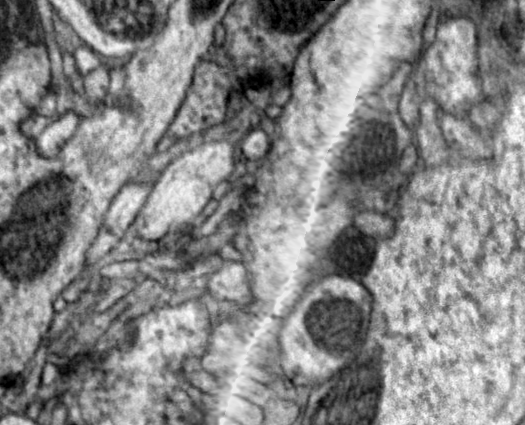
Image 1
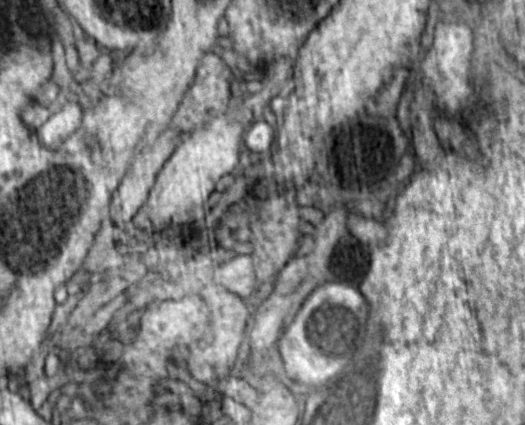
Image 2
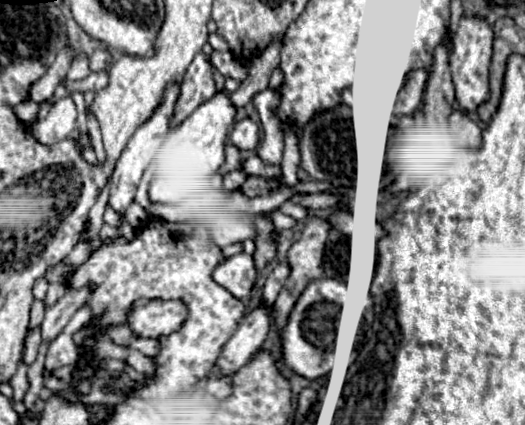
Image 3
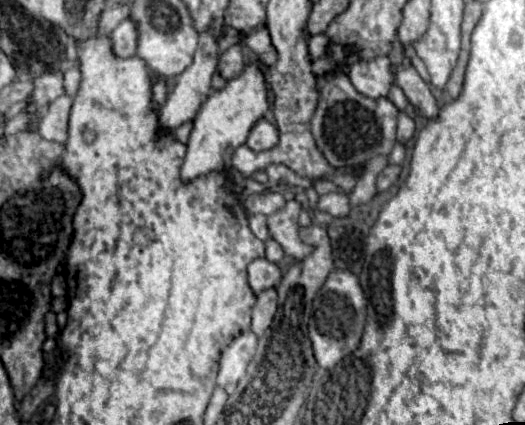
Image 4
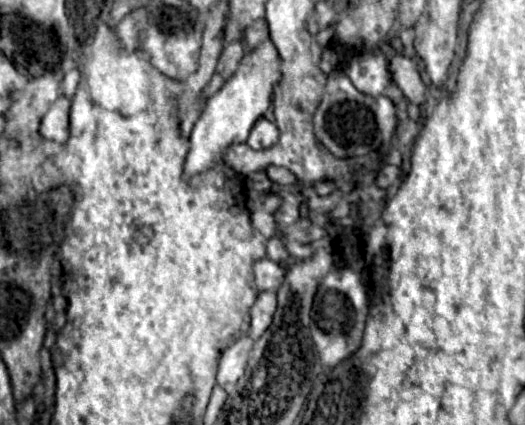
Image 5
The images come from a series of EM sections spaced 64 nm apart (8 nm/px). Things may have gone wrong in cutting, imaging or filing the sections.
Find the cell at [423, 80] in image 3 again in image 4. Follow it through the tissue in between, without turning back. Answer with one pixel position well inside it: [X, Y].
[373, 79]

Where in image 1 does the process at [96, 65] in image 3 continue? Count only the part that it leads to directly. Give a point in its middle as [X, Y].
[97, 84]

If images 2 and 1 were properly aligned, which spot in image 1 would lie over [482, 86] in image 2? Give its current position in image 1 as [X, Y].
[484, 78]

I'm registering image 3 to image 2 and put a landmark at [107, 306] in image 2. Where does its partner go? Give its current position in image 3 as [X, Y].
[89, 303]

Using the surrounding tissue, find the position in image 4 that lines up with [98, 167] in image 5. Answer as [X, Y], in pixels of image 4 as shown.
[98, 167]

